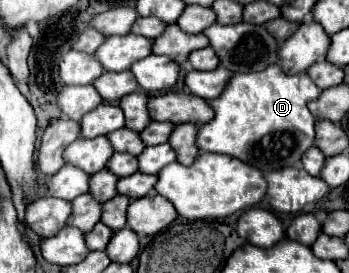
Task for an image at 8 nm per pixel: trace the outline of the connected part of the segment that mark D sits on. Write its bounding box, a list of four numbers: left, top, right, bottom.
[196,64,320,174]

